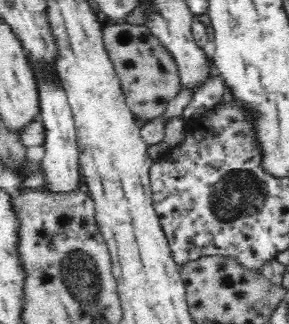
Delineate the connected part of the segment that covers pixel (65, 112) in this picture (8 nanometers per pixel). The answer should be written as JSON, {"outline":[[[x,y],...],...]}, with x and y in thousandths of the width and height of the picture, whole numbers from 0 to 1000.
{"outline":[[[131,250],[131,262],[138,265],[138,340],[149,361],[142,370],[149,373],[149,389],[156,392],[156,475],[138,503],[149,522],[149,549],[156,552],[159,568],[166,574],[176,574],[180,586],[263,583],[287,574],[287,562],[277,556],[277,534],[270,531],[273,460],[266,451],[266,417],[260,407],[263,389],[225,290],[225,275],[190,269],[149,269],[149,262],[142,262],[142,250]]]}

